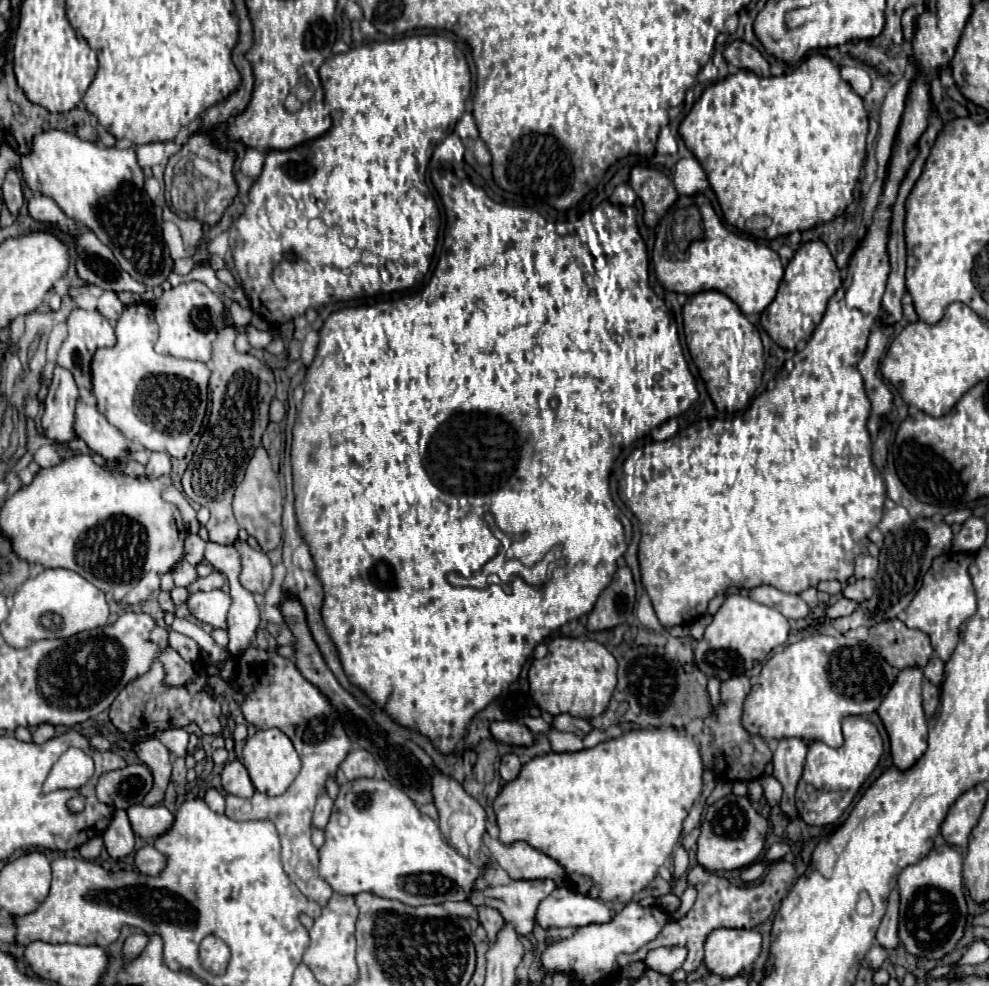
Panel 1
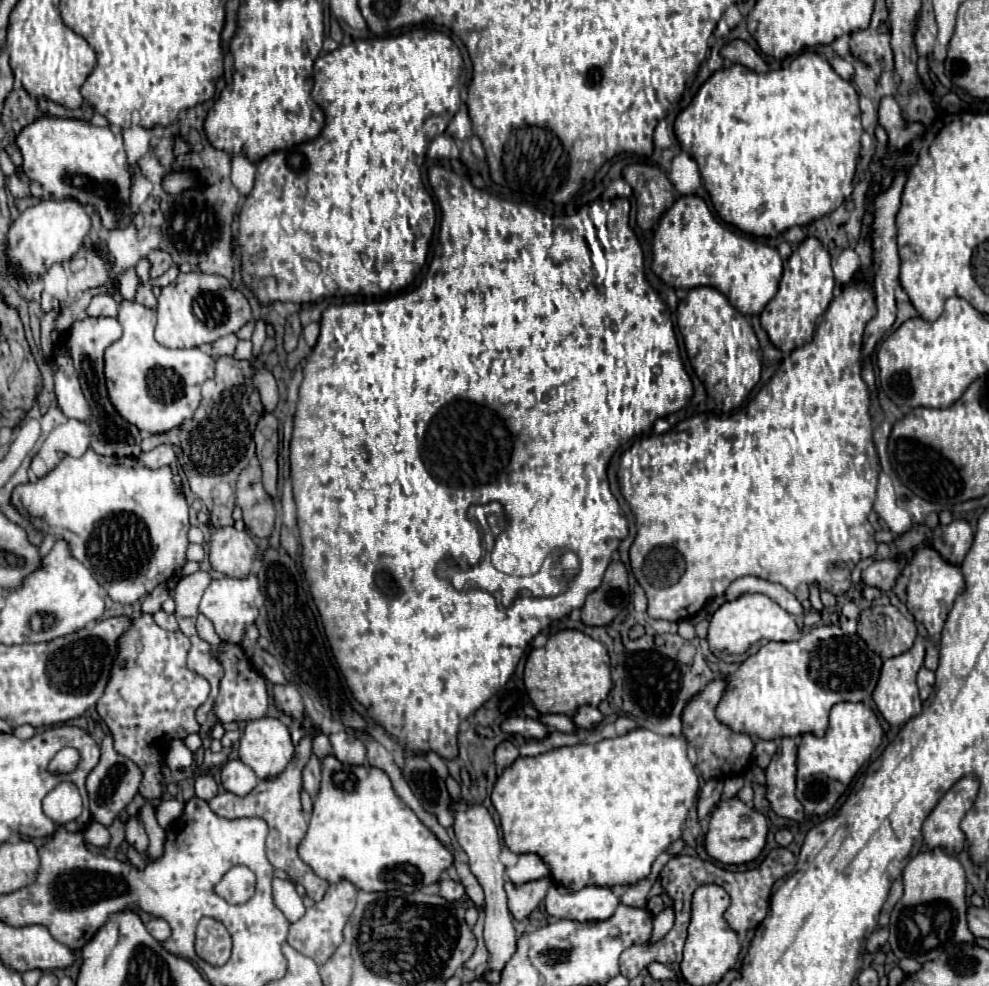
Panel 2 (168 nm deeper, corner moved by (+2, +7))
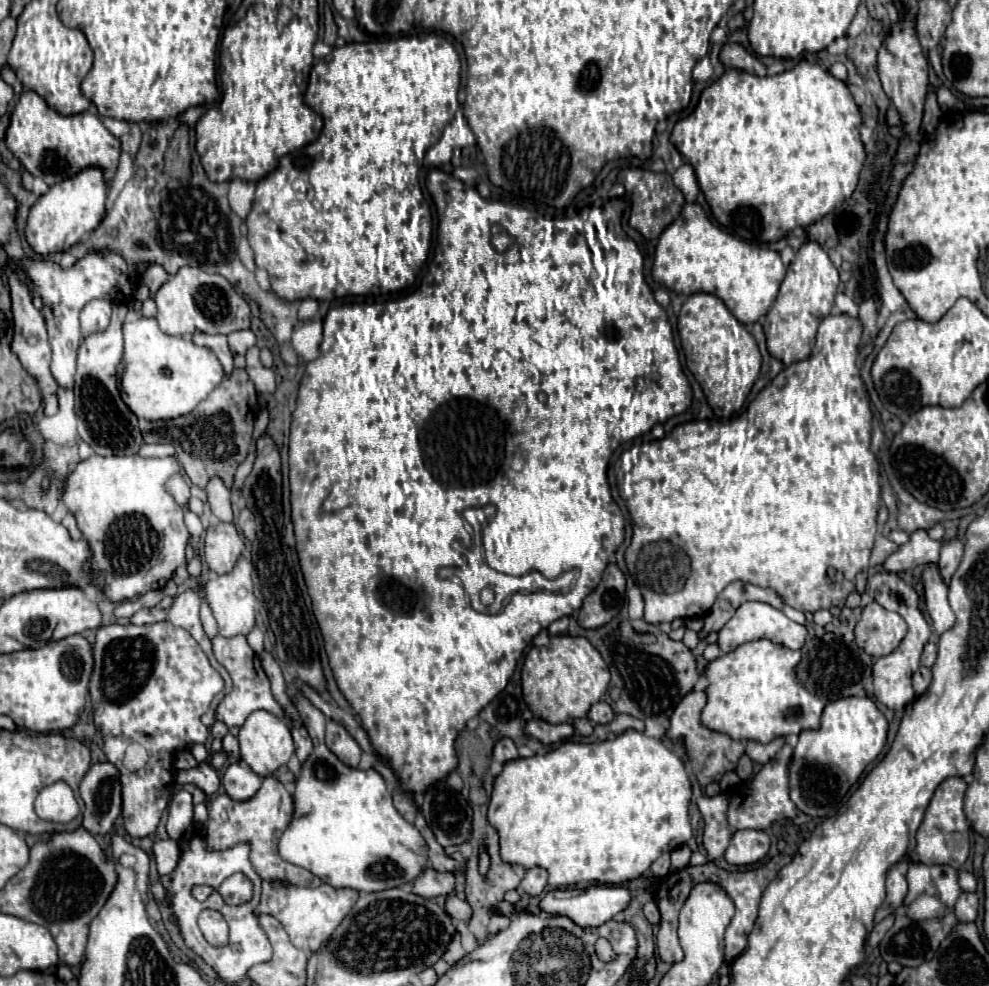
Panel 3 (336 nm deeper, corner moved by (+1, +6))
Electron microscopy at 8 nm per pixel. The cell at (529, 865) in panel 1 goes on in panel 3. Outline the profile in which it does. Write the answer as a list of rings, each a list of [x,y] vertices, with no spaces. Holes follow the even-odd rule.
[[[533,867],[527,871],[525,879],[521,881],[521,889],[529,895],[541,895],[547,887],[547,871],[541,867]]]

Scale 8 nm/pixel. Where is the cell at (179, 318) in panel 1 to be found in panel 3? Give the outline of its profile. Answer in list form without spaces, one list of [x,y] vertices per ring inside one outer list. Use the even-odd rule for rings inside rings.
[[[181,267],[161,289],[155,293],[157,305],[157,323],[167,335],[193,335],[195,331],[203,333],[221,333],[229,335],[233,331],[249,329],[249,305],[237,295],[233,285],[221,277],[201,271],[199,267]]]

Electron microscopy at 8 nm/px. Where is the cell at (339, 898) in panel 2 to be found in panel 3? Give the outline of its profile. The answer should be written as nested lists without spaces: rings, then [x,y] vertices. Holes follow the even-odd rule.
[[[263,883],[263,893],[259,901],[259,913],[273,915],[279,919],[291,939],[291,943],[303,951],[317,951],[337,929],[337,925],[347,917],[351,907],[355,905],[355,899],[359,897],[353,889],[335,889],[327,883],[319,887],[271,887],[269,883]]]

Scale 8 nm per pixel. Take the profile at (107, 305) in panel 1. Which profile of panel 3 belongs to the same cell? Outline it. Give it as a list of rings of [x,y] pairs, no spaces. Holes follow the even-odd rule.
[[[95,299],[91,303],[87,303],[81,311],[81,333],[83,337],[97,333],[97,331],[105,331],[109,327],[109,319],[111,319],[111,303],[103,301],[103,299]]]

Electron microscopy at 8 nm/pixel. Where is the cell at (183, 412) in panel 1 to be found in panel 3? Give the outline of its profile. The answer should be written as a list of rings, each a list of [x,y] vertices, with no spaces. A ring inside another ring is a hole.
[[[141,317],[125,321],[123,337],[123,401],[139,419],[159,421],[187,415],[223,381],[223,367],[213,351],[207,347],[197,347],[189,337],[163,335],[155,319]]]

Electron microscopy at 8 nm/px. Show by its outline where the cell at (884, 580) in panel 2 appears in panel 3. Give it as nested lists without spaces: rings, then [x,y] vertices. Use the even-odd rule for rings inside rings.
[[[915,531],[915,533],[911,533],[909,543],[901,545],[897,553],[887,557],[887,561],[883,563],[883,569],[901,573],[901,571],[915,569],[917,565],[937,563],[939,551],[941,551],[941,543],[931,539],[927,535],[927,531]]]

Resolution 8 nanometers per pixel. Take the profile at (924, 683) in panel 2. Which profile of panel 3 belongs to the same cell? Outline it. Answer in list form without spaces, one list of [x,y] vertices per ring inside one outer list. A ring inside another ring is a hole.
[[[919,667],[915,673],[913,673],[913,691],[915,695],[921,695],[931,683],[931,669],[927,667]]]

